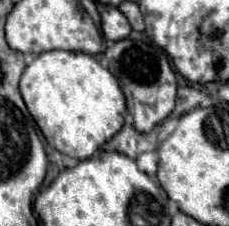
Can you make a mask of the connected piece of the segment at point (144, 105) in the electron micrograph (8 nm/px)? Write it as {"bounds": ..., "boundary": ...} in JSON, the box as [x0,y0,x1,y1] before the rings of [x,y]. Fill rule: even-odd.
{"bounds":[107,39,177,133],"boundary":[[[121,39],[115,41],[107,51],[107,67],[117,77],[121,91],[127,99],[127,109],[135,119],[135,129],[141,133],[149,133],[155,125],[159,125],[175,107],[177,81],[175,73],[169,65],[169,59],[161,47],[153,47],[145,41]]]}

